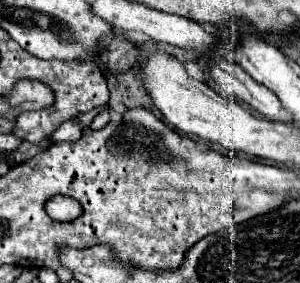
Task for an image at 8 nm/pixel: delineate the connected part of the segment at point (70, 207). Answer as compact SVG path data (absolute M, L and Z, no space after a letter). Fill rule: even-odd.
M56 196L46 202L46 212L56 222L70 222L82 214L82 206L68 196Z

